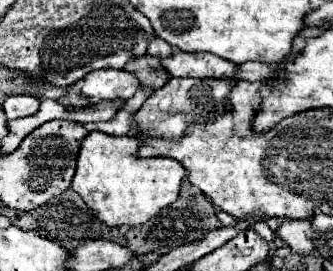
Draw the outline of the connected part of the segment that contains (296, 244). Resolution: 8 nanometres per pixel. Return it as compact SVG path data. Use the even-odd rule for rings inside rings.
M284 221L278 227L278 237L298 255L310 255L314 251L314 231L310 221Z

